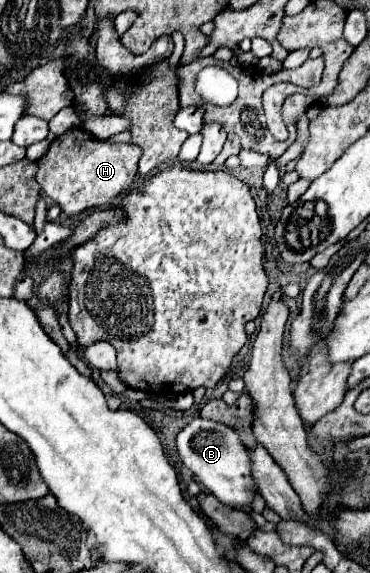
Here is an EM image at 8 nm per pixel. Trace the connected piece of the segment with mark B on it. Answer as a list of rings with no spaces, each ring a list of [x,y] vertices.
[[[196,417],[178,433],[176,445],[178,445],[178,455],[180,455],[182,463],[194,475],[198,475],[202,485],[208,487],[210,493],[222,505],[236,507],[236,509],[252,505],[252,501],[258,493],[258,485],[250,473],[250,469],[252,469],[250,467],[250,451],[246,449],[240,435],[232,427],[212,421],[212,419]]]

